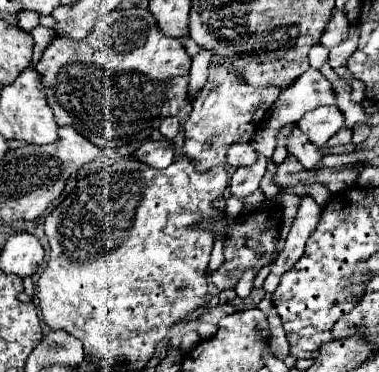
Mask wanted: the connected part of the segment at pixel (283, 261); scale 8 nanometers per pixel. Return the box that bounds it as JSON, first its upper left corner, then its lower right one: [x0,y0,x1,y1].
[264,195,322,291]

